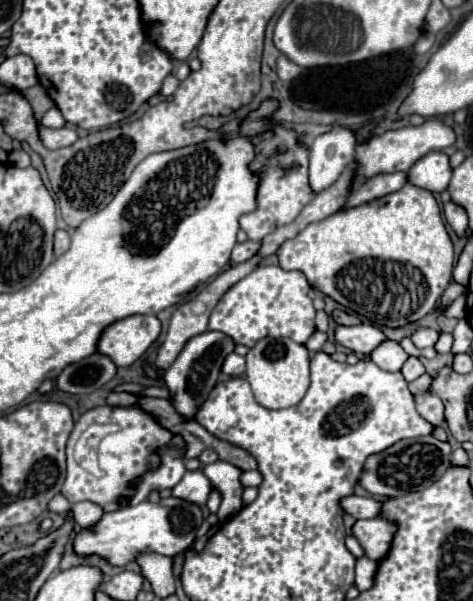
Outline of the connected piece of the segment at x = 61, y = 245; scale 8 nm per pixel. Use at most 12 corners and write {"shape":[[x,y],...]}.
{"shape":[[56,230],[54,254],[64,254],[70,246],[68,232]]}

